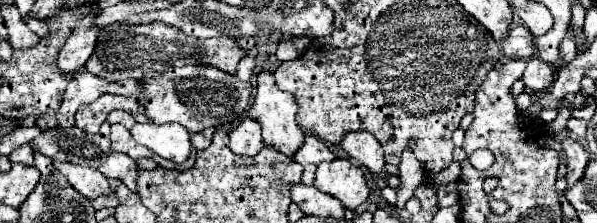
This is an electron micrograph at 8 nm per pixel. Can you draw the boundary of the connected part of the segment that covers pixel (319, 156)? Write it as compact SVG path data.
M306 135L304 139L304 145L298 149L298 153L292 155L298 163L302 165L308 165L308 163L314 163L318 165L320 161L332 161L336 155L326 147L326 143L318 141L318 137L314 135Z

